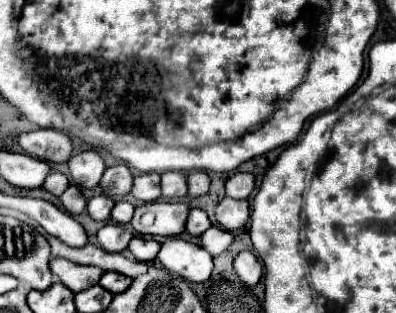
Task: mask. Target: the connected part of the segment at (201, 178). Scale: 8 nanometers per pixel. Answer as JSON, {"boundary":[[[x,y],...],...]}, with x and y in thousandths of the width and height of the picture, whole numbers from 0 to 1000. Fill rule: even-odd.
{"boundary":[[[482,550],[472,562],[472,581],[477,581],[477,620],[482,626],[513,626],[528,613],[528,562],[518,550]]]}

